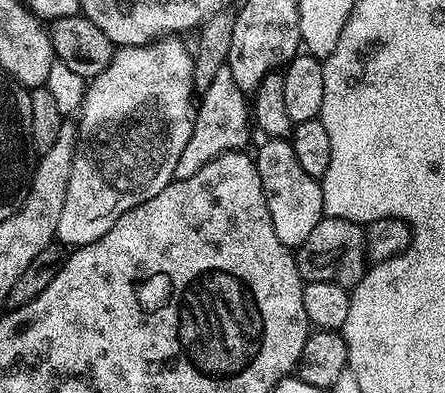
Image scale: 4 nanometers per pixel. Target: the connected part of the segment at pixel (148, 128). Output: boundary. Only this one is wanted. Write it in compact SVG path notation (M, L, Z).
M163 38L153 44L143 44L137 48L120 47L116 51L113 62L101 74L94 76L86 85L87 93L83 96L83 128L81 124L81 132L82 135L84 132L87 137L84 140L82 137L81 143L78 145L75 162L71 167L69 190L65 190L65 206L61 206L61 218L57 218L55 240L60 245L74 250L85 246L89 242L97 242L97 238L101 238L107 233L109 226L113 226L113 222L117 222L117 218L121 218L121 214L133 210L133 206L141 206L141 202L149 202L149 198L161 194L161 190L165 190L165 186L169 186L171 181L175 179L177 161L181 158L181 150L185 150L185 142L189 142L189 138L193 134L195 113L197 111L197 97L193 86L193 66L195 61L192 53L190 51L187 53L186 46L179 40L182 39Z

